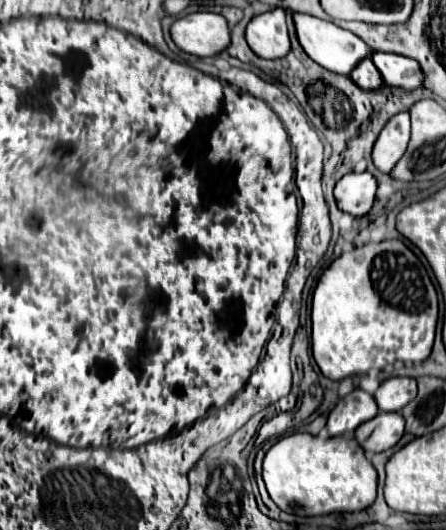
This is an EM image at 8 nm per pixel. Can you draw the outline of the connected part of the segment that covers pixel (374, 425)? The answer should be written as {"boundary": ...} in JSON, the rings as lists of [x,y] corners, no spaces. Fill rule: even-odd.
{"boundary":[[[381,412],[377,418],[361,424],[355,430],[355,440],[371,456],[393,448],[405,432],[405,420],[399,412]]]}

